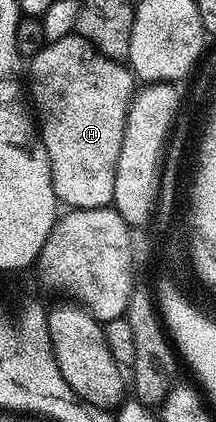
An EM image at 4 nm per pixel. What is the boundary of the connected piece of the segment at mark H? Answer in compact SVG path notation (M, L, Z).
M78 34L44 43L42 50L30 57L29 64L29 96L49 154L55 197L68 209L108 207L127 111L137 88L132 73L120 61L105 58Z

